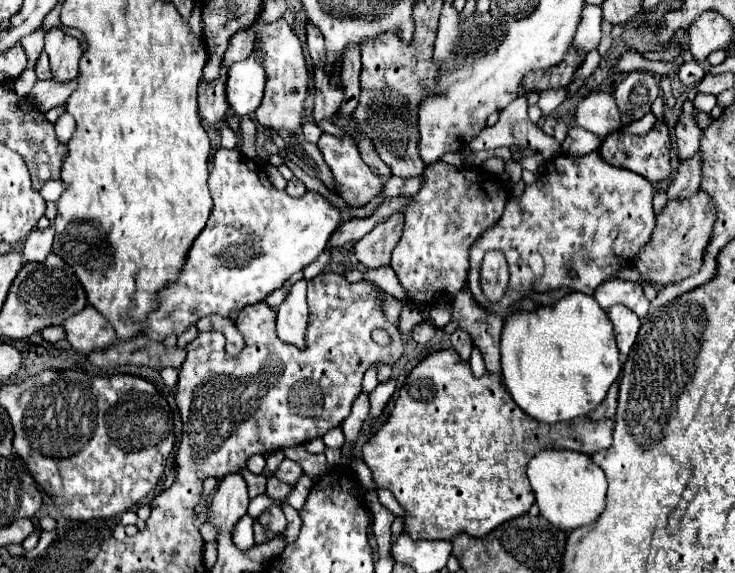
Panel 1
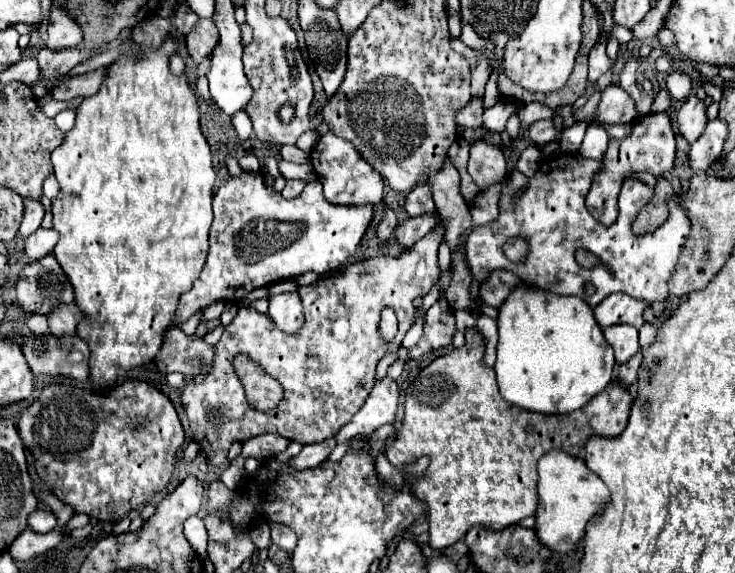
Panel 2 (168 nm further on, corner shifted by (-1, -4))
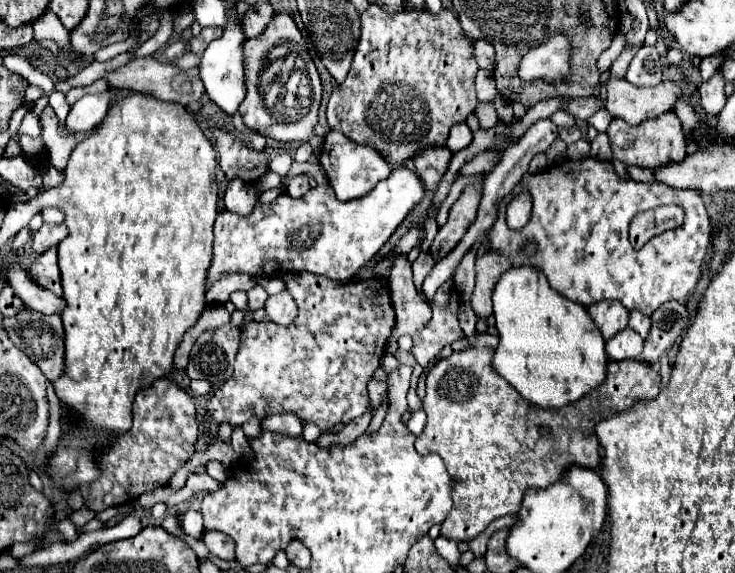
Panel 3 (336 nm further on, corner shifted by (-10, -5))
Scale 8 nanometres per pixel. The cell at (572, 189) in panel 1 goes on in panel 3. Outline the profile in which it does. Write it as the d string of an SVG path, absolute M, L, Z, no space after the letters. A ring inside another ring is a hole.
M583 159L583 161L565 161L561 165L553 165L547 171L541 173L525 173L523 175L523 185L525 189L533 191L533 215L531 221L519 229L513 231L505 223L505 207L507 201L501 201L501 207L497 211L495 225L489 229L487 239L493 251L503 253L513 267L535 267L541 269L551 283L555 291L561 295L589 307L597 301L609 299L609 301L621 301L627 309L637 309L645 315L651 315L655 309L659 309L663 303L677 299L679 303L685 303L685 297L695 289L701 273L701 263L707 255L707 247L711 243L711 219L705 211L703 199L697 191L687 191L687 189L673 189L663 183L637 183L637 181L621 181L615 171L611 161L603 159ZM665 203L675 203L685 211L685 223L683 227L665 231L663 235L653 237L647 241L639 251L631 247L629 243L629 223L639 211L653 209L657 205ZM535 239L539 243L537 255L527 257L521 249L525 241Z

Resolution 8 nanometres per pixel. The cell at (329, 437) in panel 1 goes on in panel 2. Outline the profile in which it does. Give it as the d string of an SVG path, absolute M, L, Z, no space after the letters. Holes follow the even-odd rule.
M382 378L374 384L372 392L366 398L366 404L362 410L356 412L350 424L346 424L338 434L336 440L344 442L348 438L354 438L358 434L370 436L376 428L382 424L392 424L398 410L398 384L392 378Z

